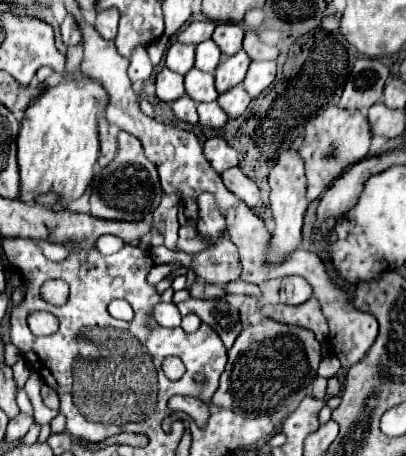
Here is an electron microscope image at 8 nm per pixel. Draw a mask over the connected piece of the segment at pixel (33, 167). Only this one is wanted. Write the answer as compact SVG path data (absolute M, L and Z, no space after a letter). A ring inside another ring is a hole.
M68 71L58 85L44 87L42 93L30 103L20 123L18 133L18 165L20 165L20 199L32 203L36 195L56 191L62 195L64 205L82 197L94 177L94 165L100 153L98 119L108 105L104 87L82 75Z

